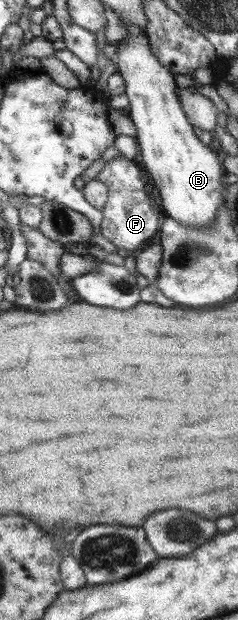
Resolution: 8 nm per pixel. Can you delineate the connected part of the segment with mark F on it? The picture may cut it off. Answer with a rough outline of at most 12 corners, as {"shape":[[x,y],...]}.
{"shape":[[124,155],[96,179],[108,189],[102,234],[124,254],[161,225],[141,169]]}

